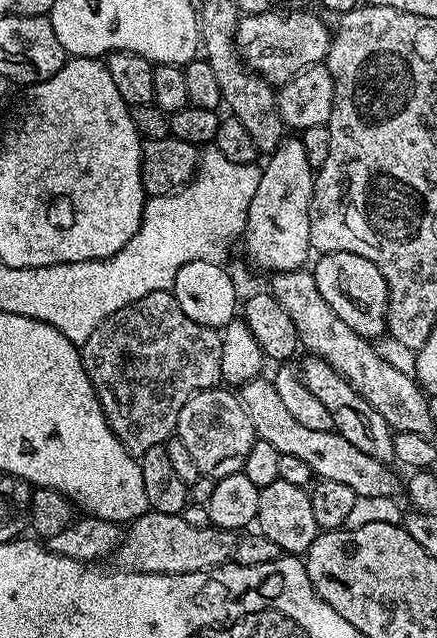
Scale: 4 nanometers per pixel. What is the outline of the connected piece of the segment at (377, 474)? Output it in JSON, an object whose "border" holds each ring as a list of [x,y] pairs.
{"border":[[[262,376],[252,378],[250,382],[240,387],[239,397],[251,424],[255,428],[258,439],[272,444],[281,455],[295,456],[311,468],[311,472],[320,481],[335,480],[335,484],[347,484],[351,492],[355,492],[358,499],[365,498],[393,498],[403,490],[402,479],[397,479],[397,474],[392,465],[375,460],[367,456],[367,452],[359,452],[351,440],[347,440],[336,430],[318,432],[316,428],[307,428],[287,412],[283,400],[279,400],[279,392],[275,392],[272,381]]]}

